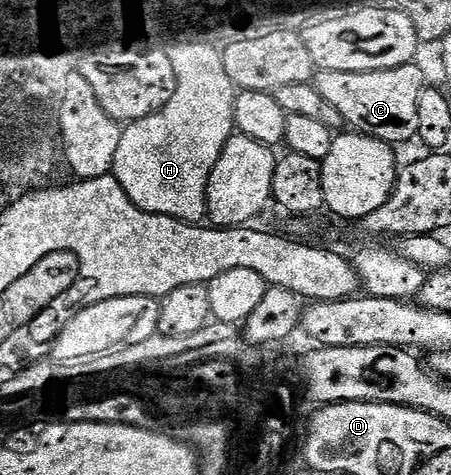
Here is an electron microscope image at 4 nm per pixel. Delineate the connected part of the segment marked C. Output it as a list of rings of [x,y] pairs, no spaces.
[[[410,63],[383,71],[327,71],[320,70],[311,83],[339,115],[350,130],[365,133],[388,145],[400,147],[404,141],[414,140],[419,131],[419,95],[427,87],[425,73]]]

